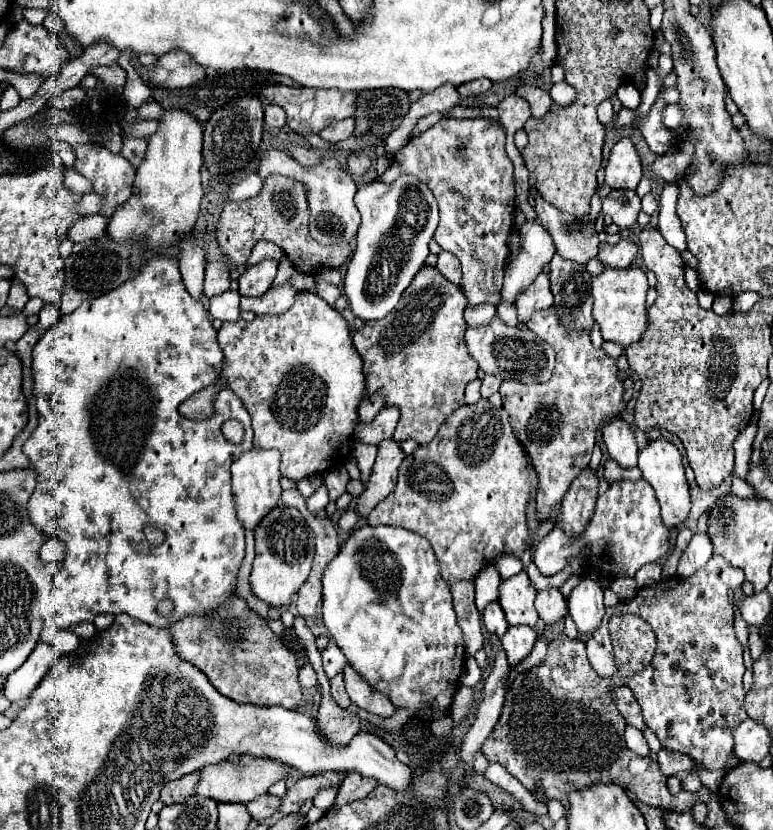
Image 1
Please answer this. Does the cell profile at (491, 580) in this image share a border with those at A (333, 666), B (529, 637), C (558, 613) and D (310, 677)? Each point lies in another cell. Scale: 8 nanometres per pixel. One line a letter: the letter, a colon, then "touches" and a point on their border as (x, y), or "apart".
A: apart
B: apart
C: apart
D: apart

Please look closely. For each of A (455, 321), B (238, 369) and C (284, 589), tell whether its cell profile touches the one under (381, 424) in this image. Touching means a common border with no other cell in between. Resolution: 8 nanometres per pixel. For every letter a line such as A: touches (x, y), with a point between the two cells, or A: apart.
A: touches (398, 418)
B: touches (354, 428)
C: apart

